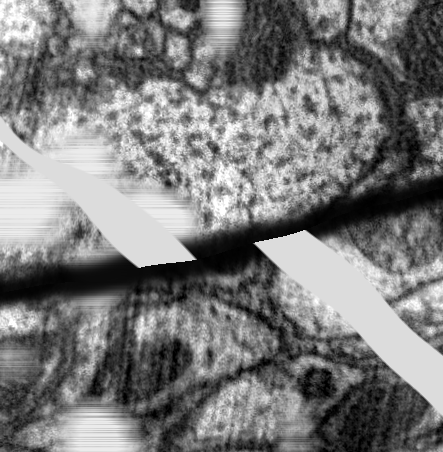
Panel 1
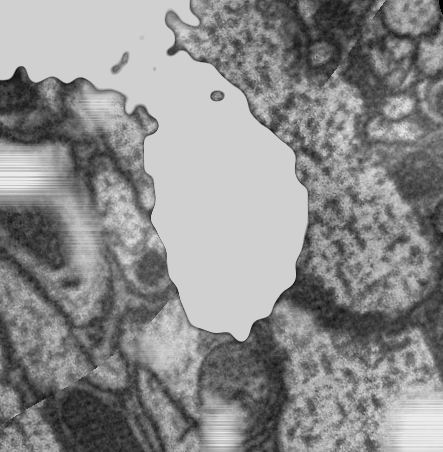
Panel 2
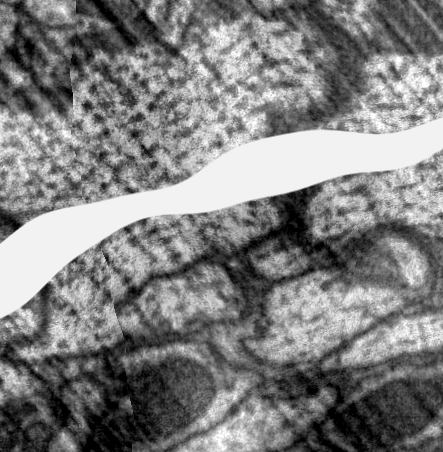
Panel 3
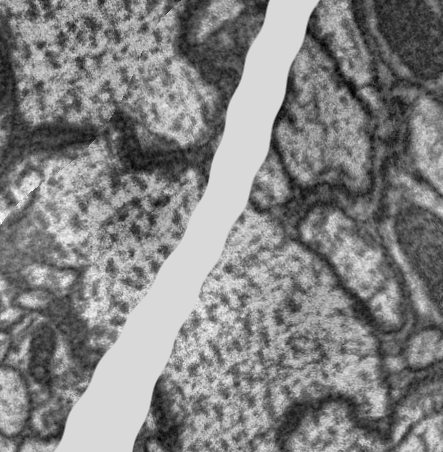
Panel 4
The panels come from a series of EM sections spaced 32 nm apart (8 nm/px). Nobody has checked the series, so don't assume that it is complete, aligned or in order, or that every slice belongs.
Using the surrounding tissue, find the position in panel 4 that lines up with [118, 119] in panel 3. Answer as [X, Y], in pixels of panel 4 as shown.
[196, 332]

